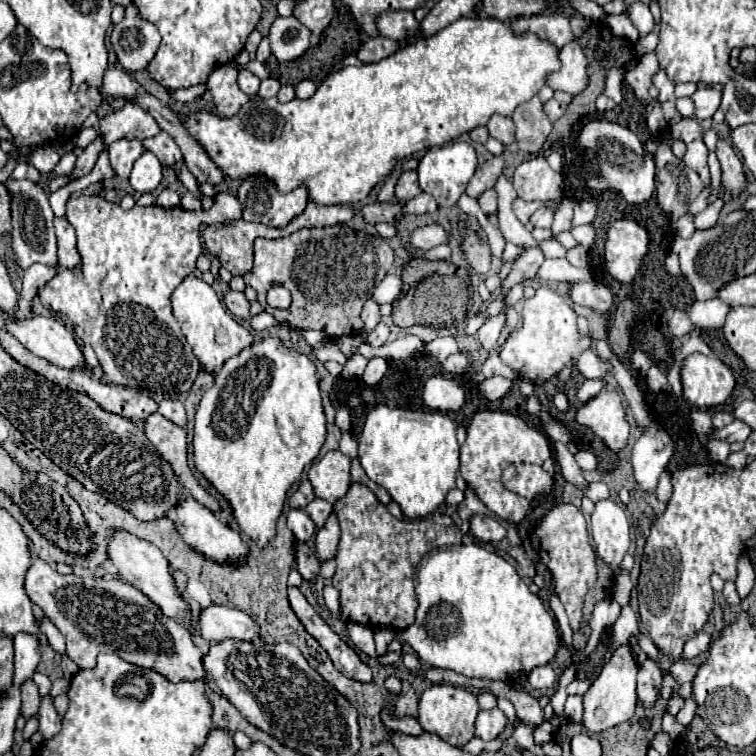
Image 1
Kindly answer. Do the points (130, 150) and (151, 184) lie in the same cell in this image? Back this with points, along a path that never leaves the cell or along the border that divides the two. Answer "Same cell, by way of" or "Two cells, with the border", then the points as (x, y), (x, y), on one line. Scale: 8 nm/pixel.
Two cells, with the border (126, 181), (131, 175), (132, 167), (135, 165), (137, 158), (146, 151)

